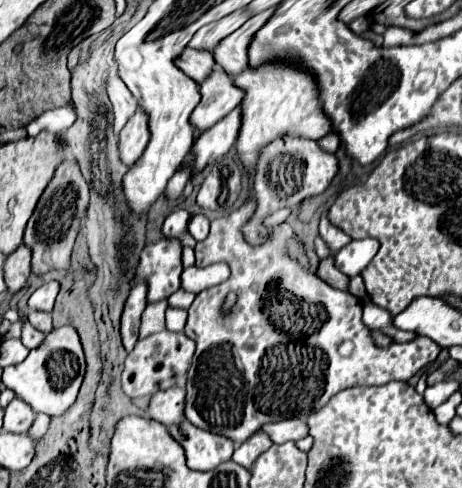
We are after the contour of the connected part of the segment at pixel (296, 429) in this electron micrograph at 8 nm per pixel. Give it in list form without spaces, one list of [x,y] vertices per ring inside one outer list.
[[[292,418],[292,420],[266,424],[264,432],[270,436],[270,440],[274,444],[284,444],[284,442],[298,442],[300,438],[308,436],[308,426],[306,426],[306,422]]]

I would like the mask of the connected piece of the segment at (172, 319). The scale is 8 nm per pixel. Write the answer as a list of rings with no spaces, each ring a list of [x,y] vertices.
[[[168,308],[166,310],[166,330],[172,332],[182,332],[184,324],[186,324],[186,310],[182,308]]]

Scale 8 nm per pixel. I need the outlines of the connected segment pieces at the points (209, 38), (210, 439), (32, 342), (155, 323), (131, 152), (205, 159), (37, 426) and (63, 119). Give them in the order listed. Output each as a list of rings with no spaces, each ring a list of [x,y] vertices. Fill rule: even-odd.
[[[244,8],[244,10],[238,10],[238,12],[232,12],[232,14],[224,16],[222,20],[216,20],[216,22],[204,26],[196,32],[190,46],[198,48],[198,50],[214,50],[220,44],[222,38],[226,38],[228,34],[238,30],[250,16],[252,14]]]
[[[188,420],[180,422],[180,426],[170,426],[168,430],[172,438],[184,448],[190,470],[198,470],[198,472],[214,470],[216,466],[232,458],[234,452],[232,440],[200,430]]]
[[[28,322],[24,324],[24,330],[22,330],[22,344],[28,348],[28,350],[32,350],[32,348],[36,348],[36,346],[40,346],[42,344],[42,340],[44,340],[44,334],[42,332],[38,332],[36,328],[32,328]]]
[[[166,302],[148,304],[148,308],[144,310],[144,316],[142,316],[140,338],[164,330],[164,310],[166,310]]]
[[[138,108],[136,114],[126,122],[120,132],[120,158],[126,166],[132,166],[140,160],[146,146],[150,142],[150,128],[148,128],[148,114]]]
[[[240,106],[232,110],[226,118],[216,122],[212,128],[202,132],[202,136],[194,142],[192,154],[196,156],[194,170],[202,170],[222,158],[236,142],[238,130],[242,124],[242,110]]]
[[[38,414],[36,420],[34,420],[34,424],[32,424],[32,428],[30,428],[30,436],[36,438],[36,440],[42,438],[46,434],[46,430],[48,430],[48,424],[50,424],[50,416]]]
[[[62,106],[58,110],[44,112],[40,118],[36,118],[34,122],[30,122],[26,126],[26,130],[28,130],[28,136],[36,136],[40,130],[48,130],[48,132],[62,134],[74,122],[76,122],[76,110],[74,110],[74,106]]]

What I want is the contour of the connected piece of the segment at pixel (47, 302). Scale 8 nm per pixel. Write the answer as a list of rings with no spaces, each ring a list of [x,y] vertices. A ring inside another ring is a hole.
[[[46,282],[46,284],[42,284],[42,286],[30,296],[30,300],[28,300],[28,308],[30,308],[30,310],[52,312],[58,290],[60,290],[58,282]]]

